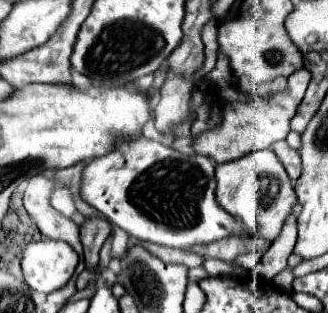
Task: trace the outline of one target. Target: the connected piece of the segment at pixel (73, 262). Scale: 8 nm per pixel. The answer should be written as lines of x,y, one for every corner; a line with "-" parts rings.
31,241
21,259
25,283
39,293
61,289
79,263
77,253
65,241

